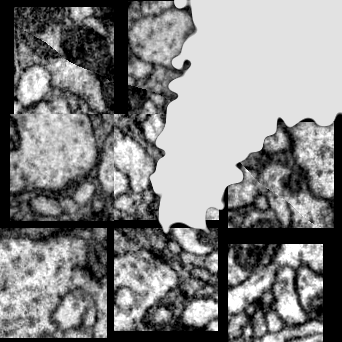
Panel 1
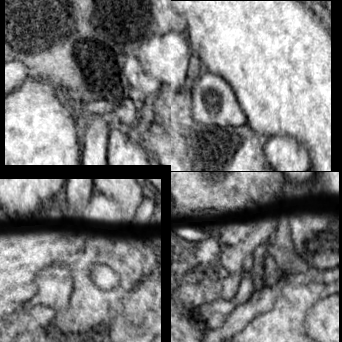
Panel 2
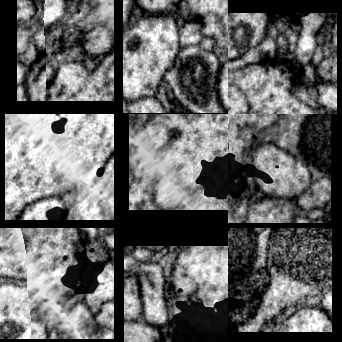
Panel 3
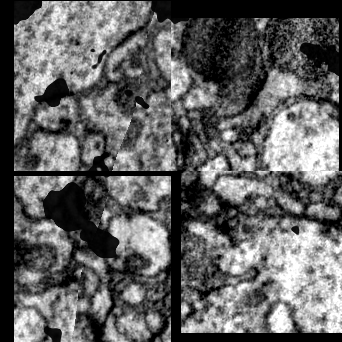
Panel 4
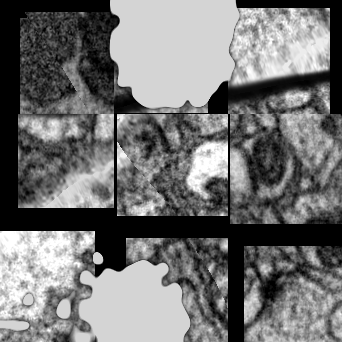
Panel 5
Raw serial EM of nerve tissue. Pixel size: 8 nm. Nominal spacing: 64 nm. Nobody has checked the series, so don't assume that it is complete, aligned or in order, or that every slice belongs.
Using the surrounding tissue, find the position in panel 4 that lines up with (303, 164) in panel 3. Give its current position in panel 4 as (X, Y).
(188, 68)

